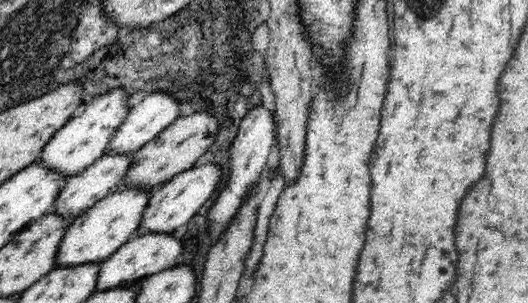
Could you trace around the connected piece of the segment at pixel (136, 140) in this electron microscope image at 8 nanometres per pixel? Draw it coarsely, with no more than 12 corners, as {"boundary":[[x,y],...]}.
{"boundary":[[168,91],[131,108],[107,152],[136,152],[180,117]]}

